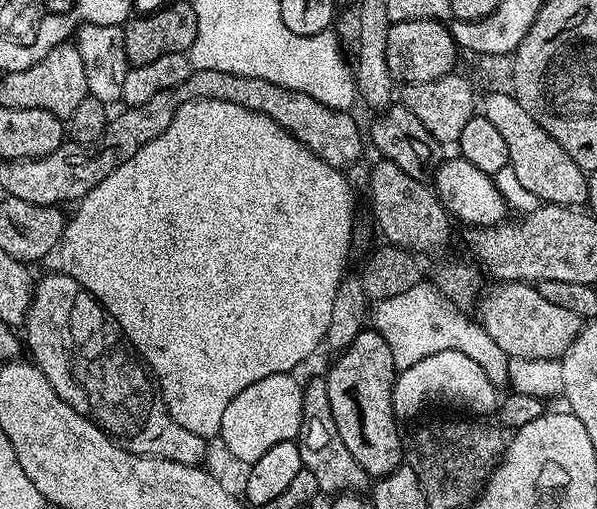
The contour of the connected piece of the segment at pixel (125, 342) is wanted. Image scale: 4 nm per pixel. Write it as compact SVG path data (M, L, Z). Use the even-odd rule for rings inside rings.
M58 272L49 274L33 287L33 299L25 317L23 342L29 345L28 357L47 376L51 388L71 408L89 418L99 429L109 435L118 446L132 454L144 454L166 458L179 464L201 466L205 458L206 439L187 432L175 420L171 420L167 404L144 361L133 349L133 343L126 338L121 326L93 299L91 292L79 284L70 274Z

